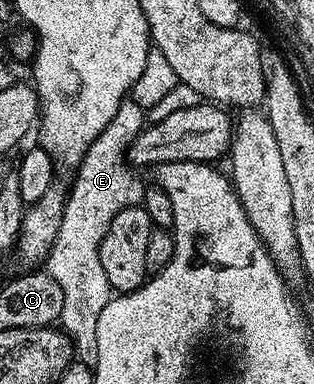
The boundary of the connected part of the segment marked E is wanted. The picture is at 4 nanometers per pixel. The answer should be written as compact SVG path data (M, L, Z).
M131 97L124 99L118 105L114 117L91 143L83 161L78 166L74 181L70 183L67 201L64 203L62 223L59 225L58 236L54 239L51 252L45 260L44 267L48 275L54 277L62 288L63 307L59 317L61 330L72 340L73 352L77 360L90 368L95 368L98 363L98 318L105 311L105 307L113 300L114 292L107 280L106 272L103 270L100 253L100 245L105 239L106 233L114 217L124 208L137 207L143 204L147 191L146 183L136 177L133 170L126 164L127 150L130 143L136 139L138 133L146 125L145 110Z

